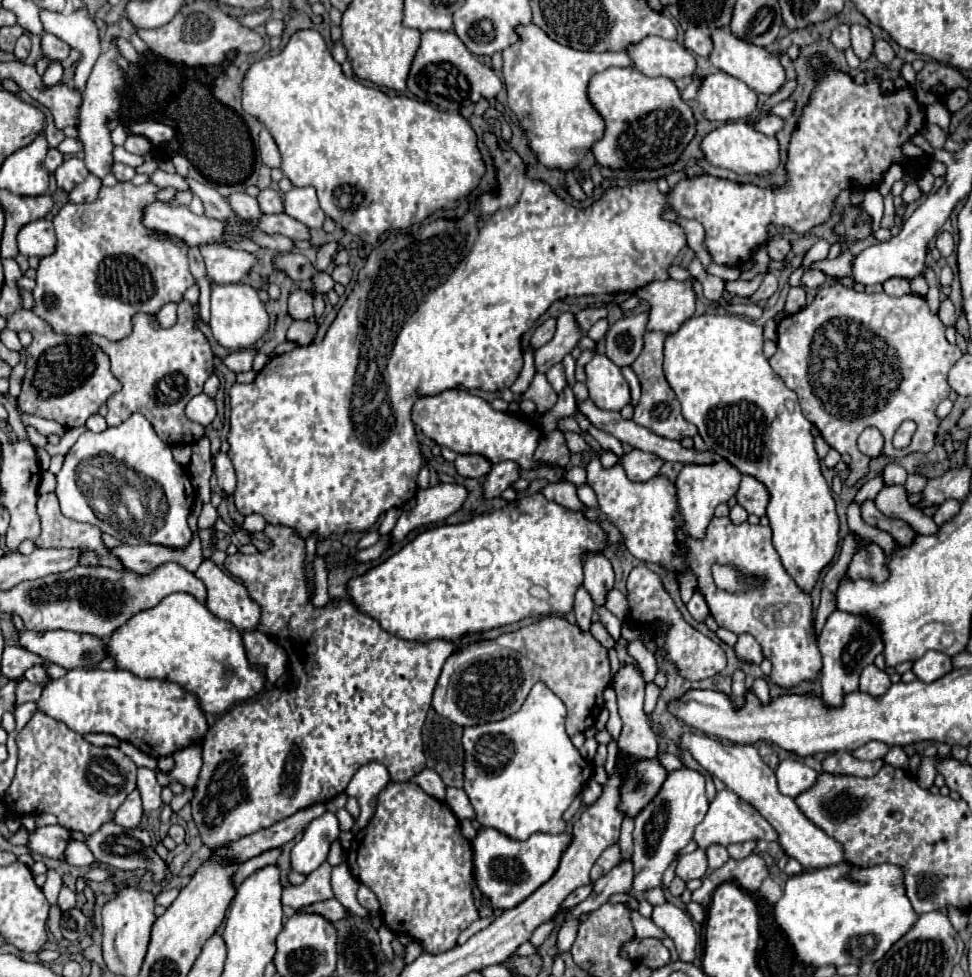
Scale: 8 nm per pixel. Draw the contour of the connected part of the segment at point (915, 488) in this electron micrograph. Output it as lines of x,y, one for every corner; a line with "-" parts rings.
910,474
904,486
906,486
908,492
922,492
924,486
926,486
926,482
928,482
928,478
924,474

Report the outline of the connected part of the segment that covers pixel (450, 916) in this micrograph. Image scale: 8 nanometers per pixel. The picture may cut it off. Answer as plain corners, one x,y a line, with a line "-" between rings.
388,782
378,796
372,820
354,834
348,848
350,872
378,896
386,926
394,934
404,932
412,936
426,952
434,954
454,948
458,934
478,918
472,900
472,844
462,836
458,826
460,822
446,802
432,798
418,784

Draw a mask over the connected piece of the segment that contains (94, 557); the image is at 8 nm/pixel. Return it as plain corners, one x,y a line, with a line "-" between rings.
56,494
40,496
40,500
38,500
38,516
40,516
40,524
42,524
42,532
40,532
38,540
36,540
38,548
76,548
76,550
82,552
80,560
78,560
78,564
82,564
82,566
108,566
108,568
114,568
114,570
124,570
124,564
120,562
120,558
116,558
112,554
112,550
104,546
100,528
92,526
92,524
82,524
82,522
66,518
60,512

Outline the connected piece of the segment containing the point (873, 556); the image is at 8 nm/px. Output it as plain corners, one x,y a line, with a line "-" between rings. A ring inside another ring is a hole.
854,534
858,550
852,556
852,562
846,570
846,576
850,580
868,578
872,582
884,582
888,578
888,566
886,566
886,554
884,550
874,542
864,542
858,534

